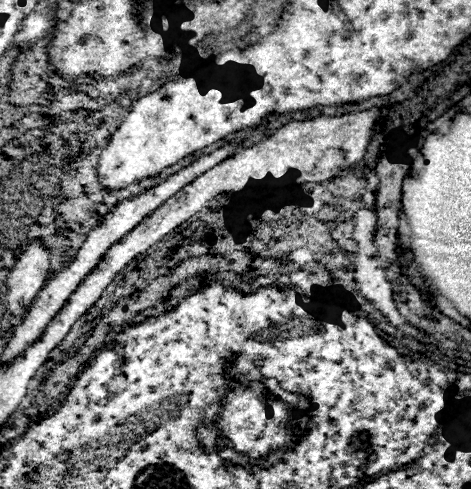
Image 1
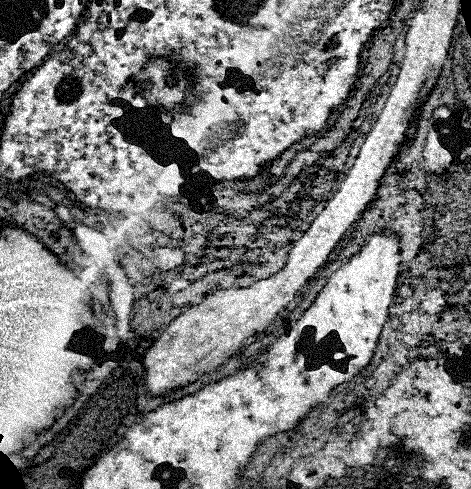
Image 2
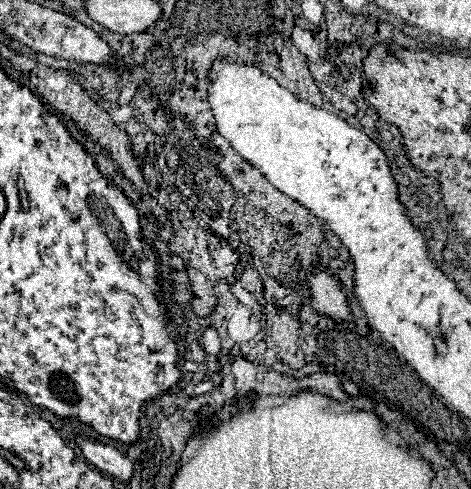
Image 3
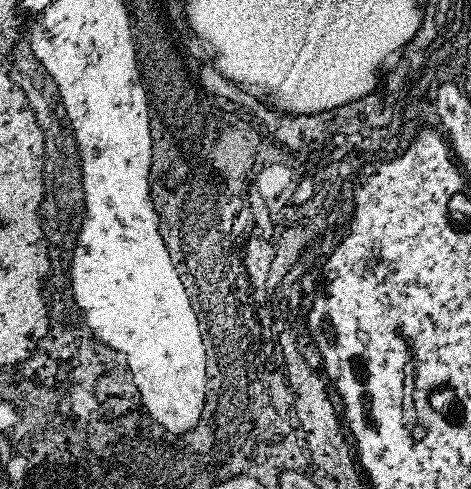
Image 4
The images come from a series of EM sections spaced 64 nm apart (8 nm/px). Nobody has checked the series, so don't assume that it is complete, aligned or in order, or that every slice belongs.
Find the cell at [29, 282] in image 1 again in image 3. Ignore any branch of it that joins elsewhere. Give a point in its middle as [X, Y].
[129, 12]

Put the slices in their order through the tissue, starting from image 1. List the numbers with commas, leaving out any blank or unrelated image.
1, 2, 3, 4

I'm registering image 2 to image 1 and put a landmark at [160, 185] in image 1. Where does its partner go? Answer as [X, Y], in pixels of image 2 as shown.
[334, 270]

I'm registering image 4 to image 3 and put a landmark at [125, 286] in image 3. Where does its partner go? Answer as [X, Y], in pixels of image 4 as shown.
[347, 266]

